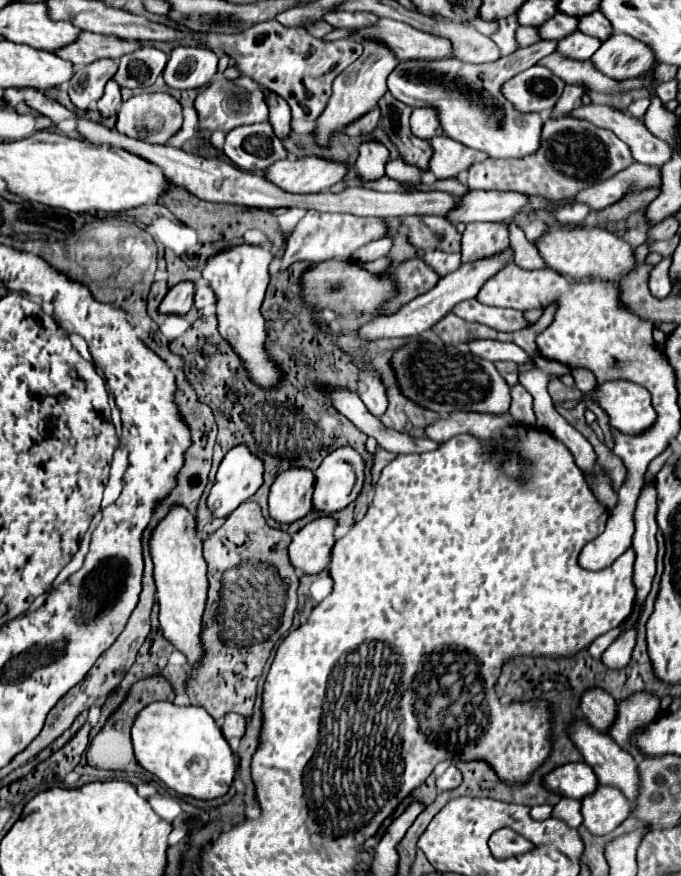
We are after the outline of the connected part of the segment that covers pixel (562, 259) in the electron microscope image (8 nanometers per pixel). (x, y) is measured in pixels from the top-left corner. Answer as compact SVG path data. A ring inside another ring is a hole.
M555 224L549 228L547 234L537 238L535 242L541 258L547 262L549 268L561 272L563 276L571 276L575 280L597 276L603 280L619 280L629 268L635 266L633 248L615 232L609 232L599 226L569 226L569 224Z

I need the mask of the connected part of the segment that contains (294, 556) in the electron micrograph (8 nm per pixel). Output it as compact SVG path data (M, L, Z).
M319 516L301 528L289 544L291 566L309 576L319 574L329 562L331 548L335 544L333 532L335 520L331 516Z

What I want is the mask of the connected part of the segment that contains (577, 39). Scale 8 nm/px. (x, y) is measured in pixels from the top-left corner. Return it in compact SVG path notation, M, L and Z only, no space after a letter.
M573 32L561 40L561 48L557 48L557 52L565 54L569 58L575 58L575 60L589 60L601 44L603 42L595 36L589 36L583 32Z

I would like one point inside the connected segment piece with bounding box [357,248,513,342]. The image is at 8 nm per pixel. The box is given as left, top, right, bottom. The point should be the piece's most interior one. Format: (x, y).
(420, 314)

